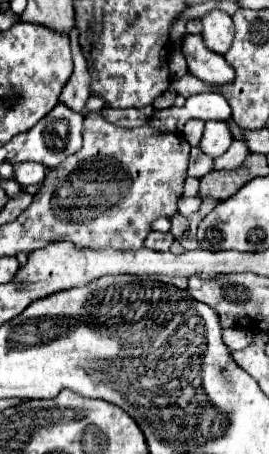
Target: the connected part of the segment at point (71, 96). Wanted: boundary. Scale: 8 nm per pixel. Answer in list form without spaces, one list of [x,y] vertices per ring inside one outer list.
[[[76,27],[72,29],[69,37],[74,68],[72,77],[66,83],[66,87],[62,89],[62,95],[60,95],[58,101],[62,105],[70,107],[72,111],[80,111],[90,97],[90,73],[88,73],[87,63],[79,45]]]

